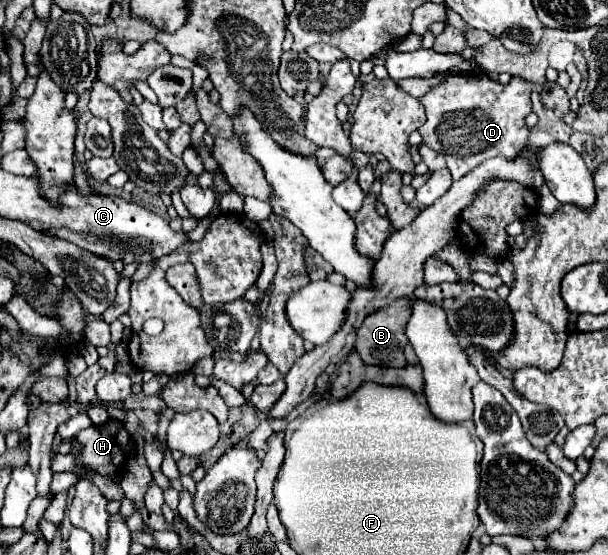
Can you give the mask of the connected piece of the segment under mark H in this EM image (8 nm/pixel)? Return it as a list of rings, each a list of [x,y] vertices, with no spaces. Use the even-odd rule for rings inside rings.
[[[107,418],[103,424],[99,426],[89,426],[81,432],[77,432],[75,436],[75,444],[81,448],[81,454],[57,454],[53,464],[51,464],[51,470],[53,472],[71,472],[71,474],[77,474],[81,476],[81,472],[89,472],[89,480],[101,490],[101,494],[113,502],[121,502],[123,500],[123,488],[121,488],[121,470],[123,470],[123,464],[125,464],[125,458],[129,456],[129,444],[131,444],[131,434],[125,430],[123,422],[117,420],[117,418]]]

